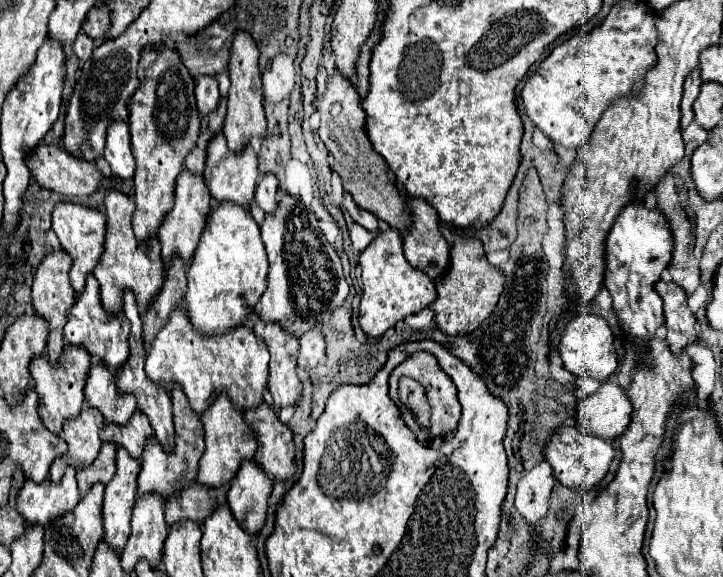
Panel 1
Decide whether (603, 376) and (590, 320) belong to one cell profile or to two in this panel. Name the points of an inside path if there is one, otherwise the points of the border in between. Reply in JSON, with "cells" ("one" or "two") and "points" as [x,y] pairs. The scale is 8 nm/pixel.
{"cells":"one","points":[[598,366],[593,349]]}

